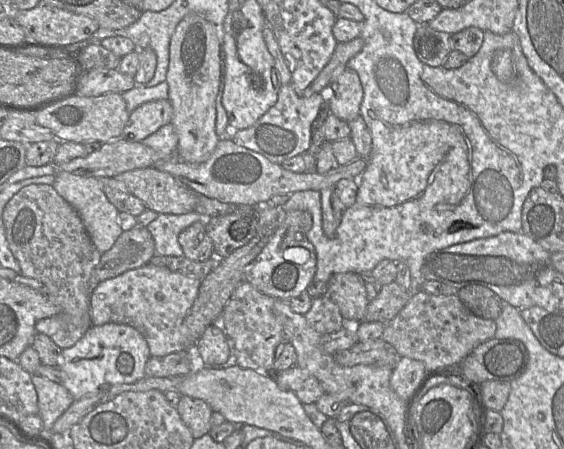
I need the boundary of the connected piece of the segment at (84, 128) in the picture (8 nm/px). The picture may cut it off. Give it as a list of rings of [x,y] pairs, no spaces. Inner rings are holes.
[[[108,93],[97,97],[77,95],[36,114],[37,124],[50,129],[59,141],[98,141],[102,144],[121,138],[128,119],[129,113],[122,93]]]

